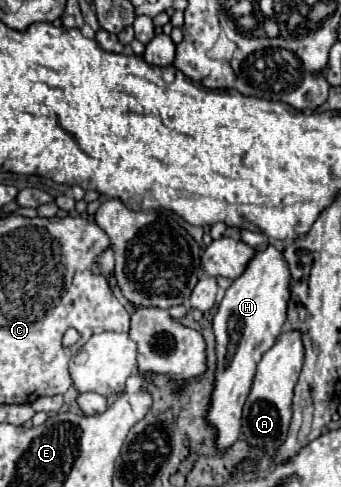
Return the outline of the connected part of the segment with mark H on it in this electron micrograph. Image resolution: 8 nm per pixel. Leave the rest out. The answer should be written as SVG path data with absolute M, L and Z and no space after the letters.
M267 245L267 249L255 251L245 271L225 291L225 297L213 317L213 331L217 339L217 373L207 421L219 431L217 447L221 451L225 451L237 441L241 427L241 411L251 391L255 367L261 361L263 353L269 351L277 337L283 333L287 319L287 303L291 297L289 279L291 273L283 251L275 245Z

